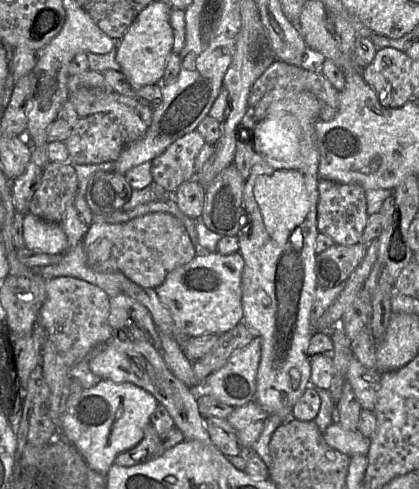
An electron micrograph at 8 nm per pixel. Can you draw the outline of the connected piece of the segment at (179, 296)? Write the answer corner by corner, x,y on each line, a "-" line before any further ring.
200,252
195,258
171,271
155,290
162,304
169,310
178,329
187,337
204,334
221,335
243,322
241,277
244,260
239,252
222,255
217,252

